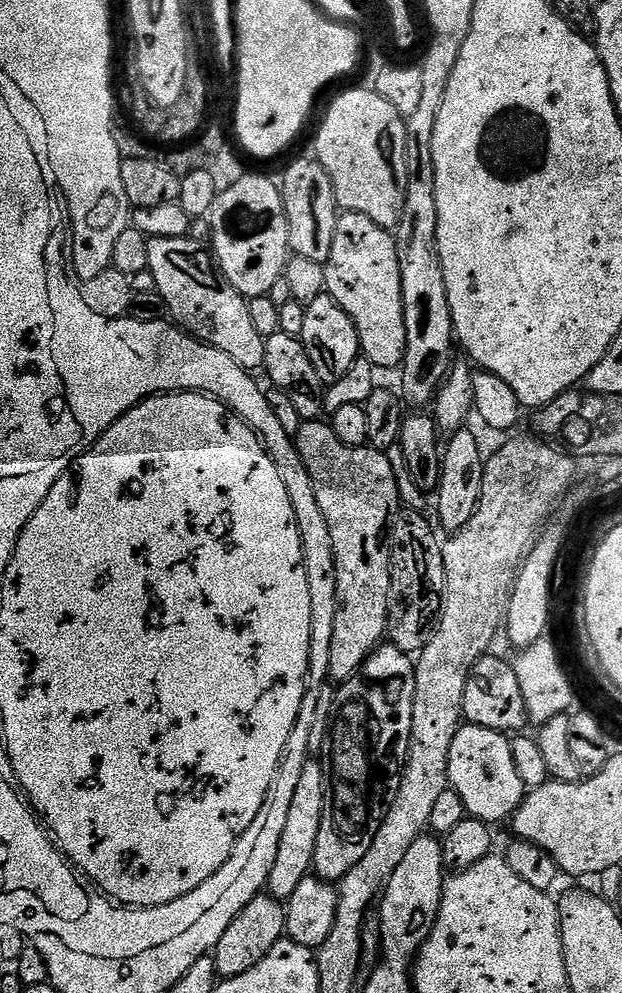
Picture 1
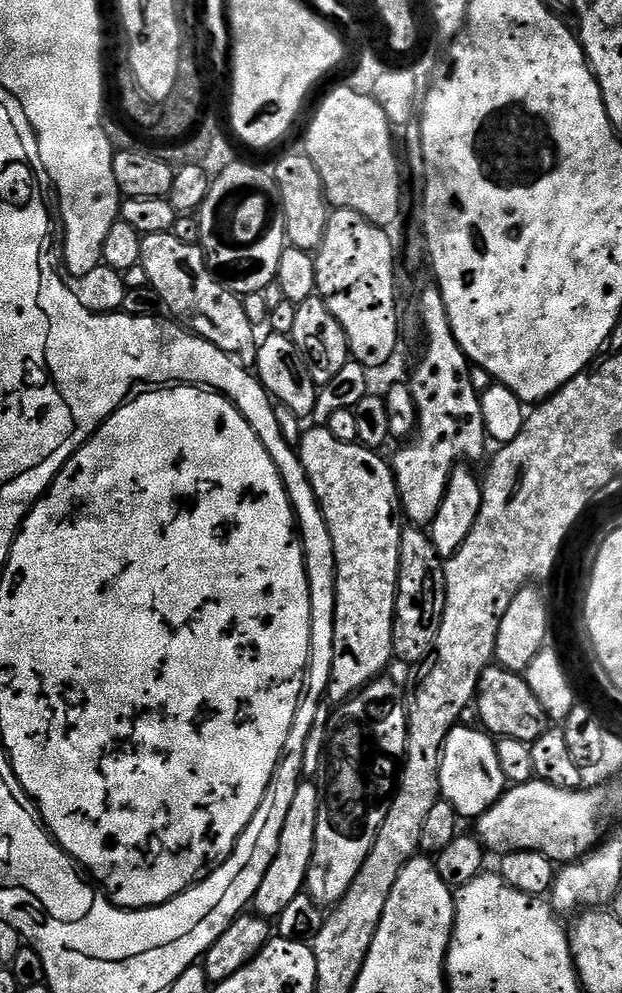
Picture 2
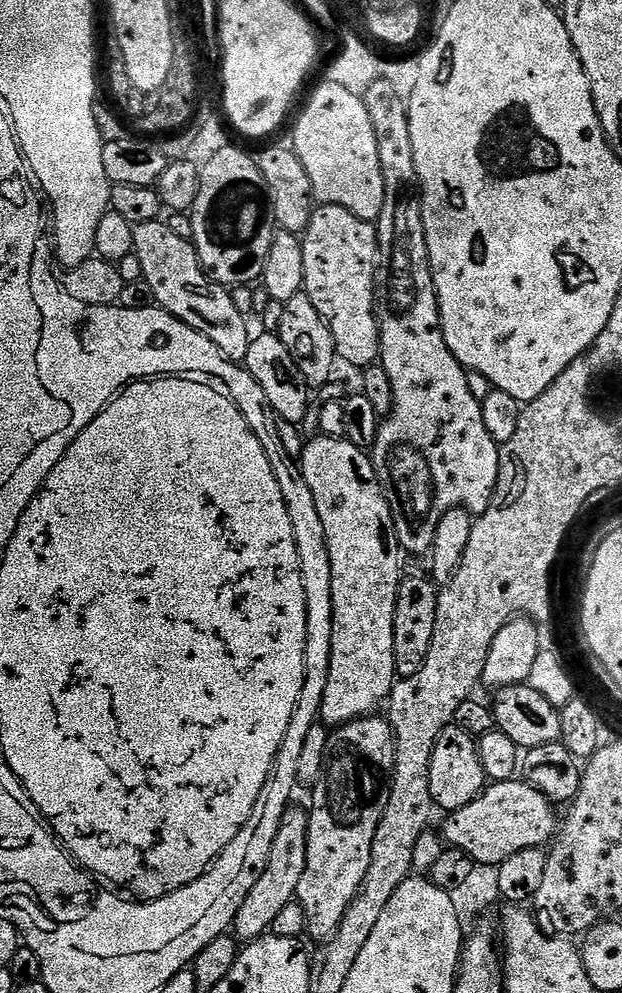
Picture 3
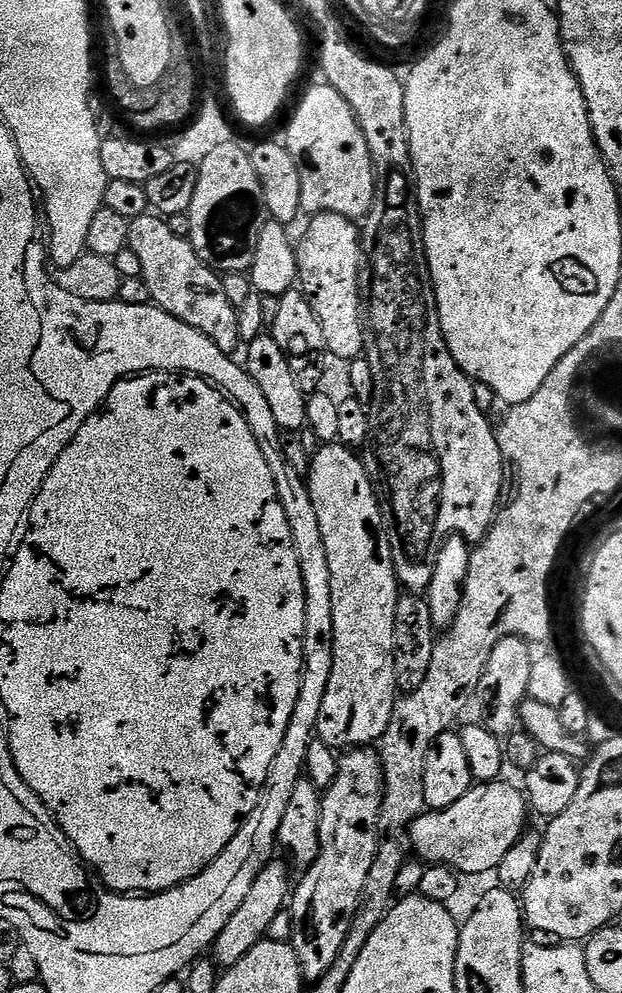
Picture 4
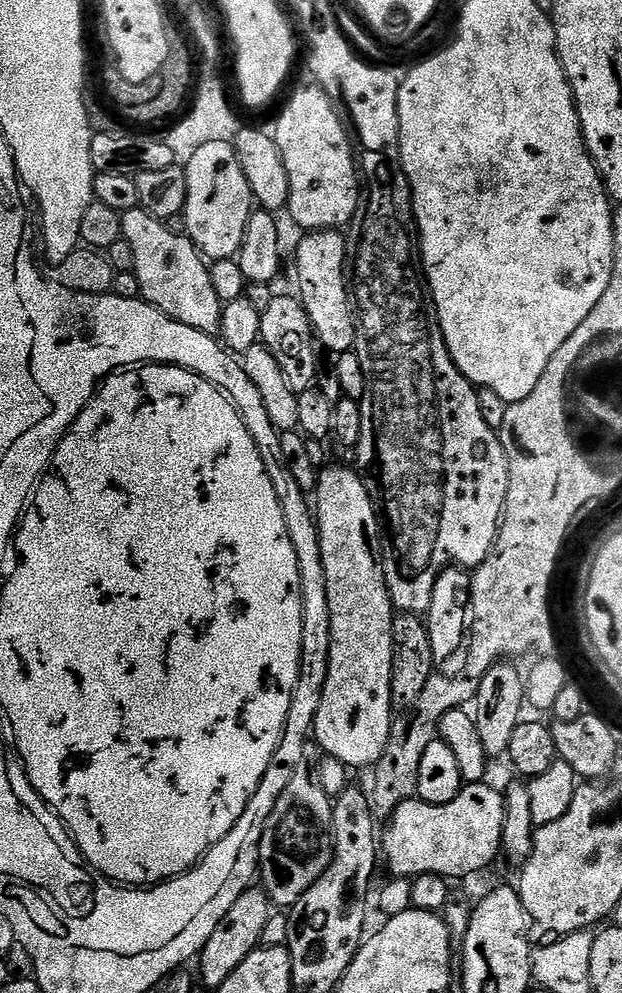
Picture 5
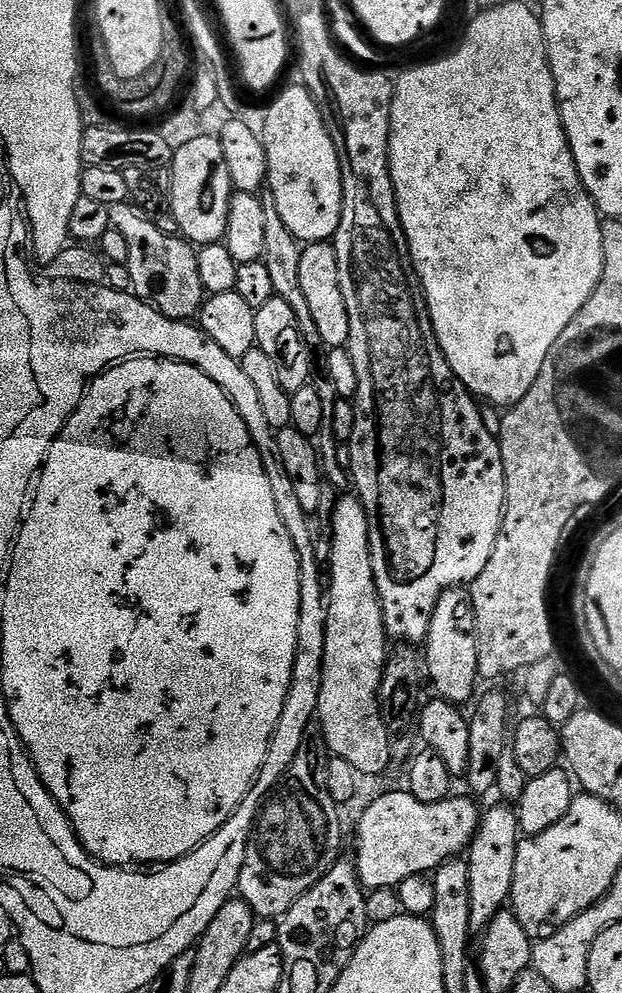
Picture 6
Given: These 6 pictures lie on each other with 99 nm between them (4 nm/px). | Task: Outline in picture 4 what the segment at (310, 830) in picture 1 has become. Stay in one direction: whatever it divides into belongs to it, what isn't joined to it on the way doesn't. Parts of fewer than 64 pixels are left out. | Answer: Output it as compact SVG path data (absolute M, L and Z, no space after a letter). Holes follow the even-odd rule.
M283 859L271 860L262 870L262 874L254 878L254 886L250 886L242 906L227 913L228 921L224 920L221 923L221 933L214 943L214 960L221 969L233 968L239 960L246 958L246 954L250 954L250 950L254 950L254 946L258 946L261 940L267 937L270 924L286 908L294 888L294 880L288 877L287 867L289 868L289 865Z

